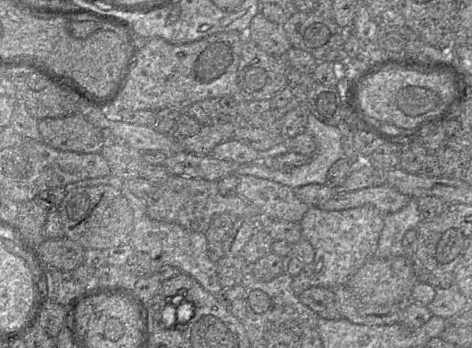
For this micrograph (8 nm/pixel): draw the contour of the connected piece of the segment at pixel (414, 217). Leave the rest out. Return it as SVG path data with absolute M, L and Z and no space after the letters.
M411 198L399 211L383 214L384 227L381 231L374 257L390 258L404 255L402 239L411 229L421 223L417 198Z

